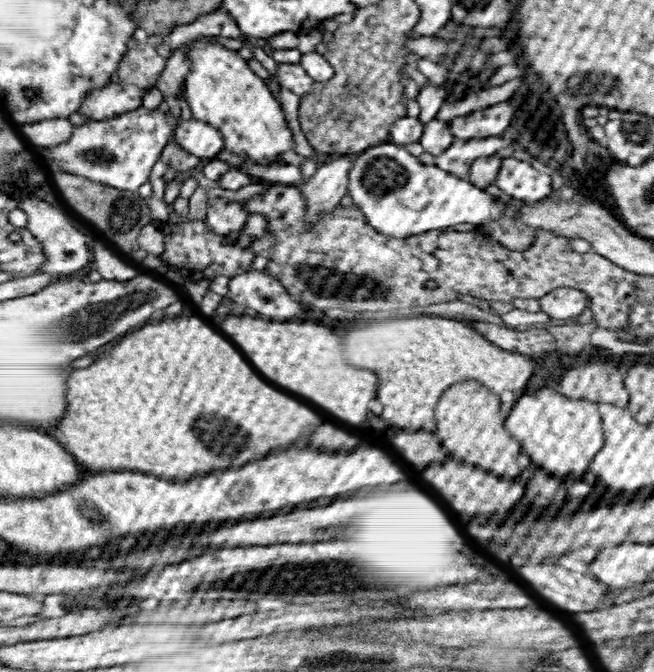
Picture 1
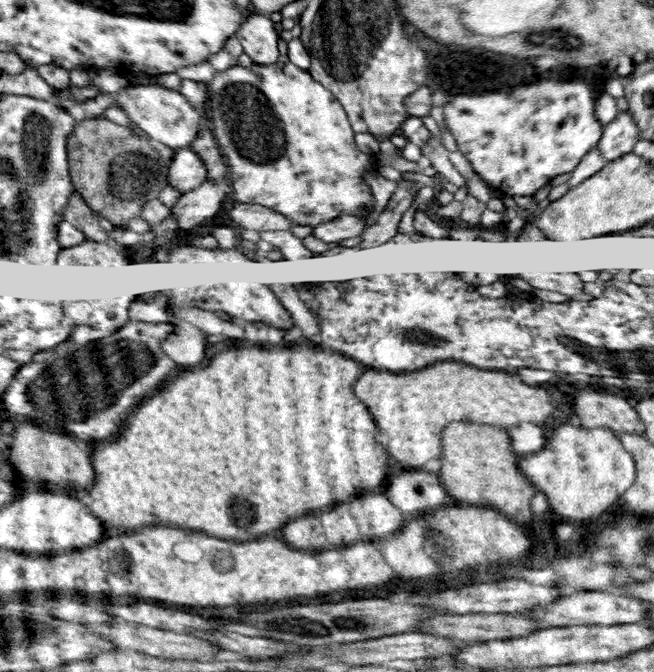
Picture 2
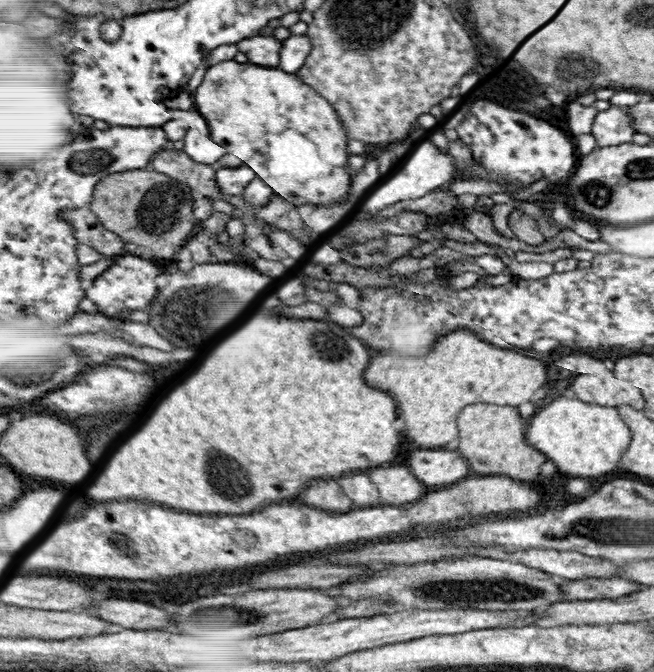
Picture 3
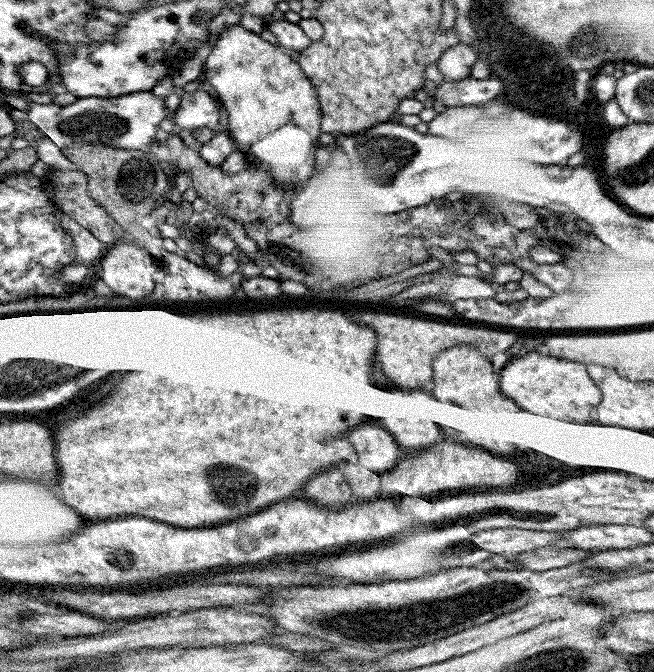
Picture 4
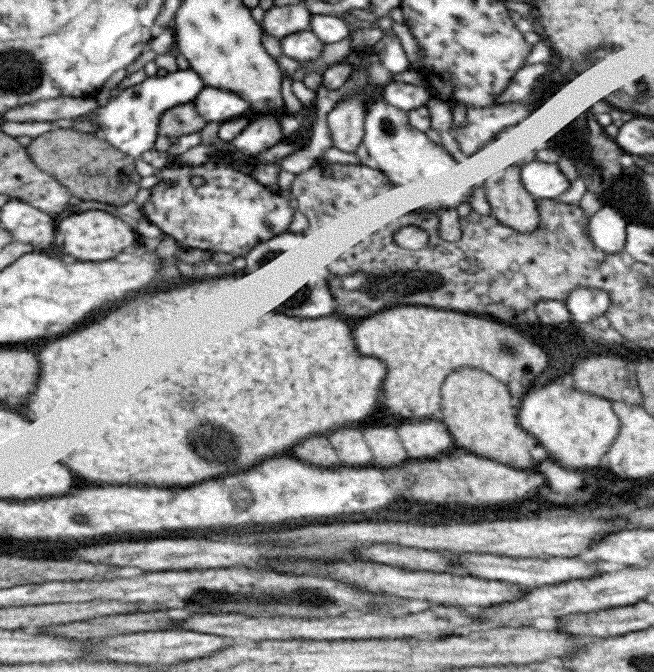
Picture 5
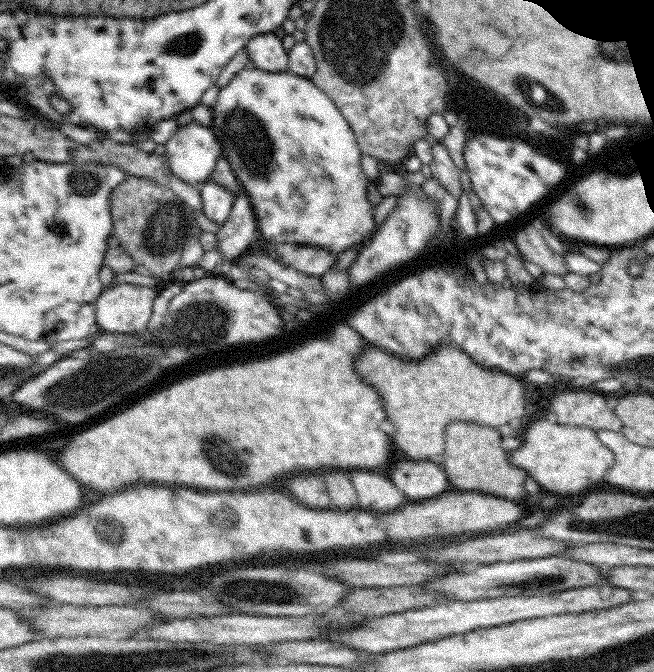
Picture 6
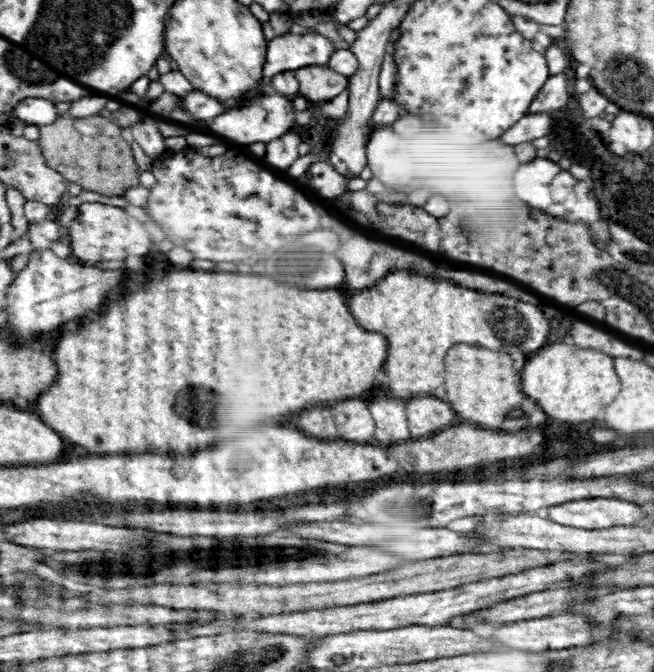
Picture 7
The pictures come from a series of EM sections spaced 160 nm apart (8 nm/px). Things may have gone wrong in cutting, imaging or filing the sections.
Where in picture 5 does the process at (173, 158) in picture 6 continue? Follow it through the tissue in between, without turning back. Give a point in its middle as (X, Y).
(216, 106)

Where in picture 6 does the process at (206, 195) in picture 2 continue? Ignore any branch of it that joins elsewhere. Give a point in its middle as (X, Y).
(240, 229)

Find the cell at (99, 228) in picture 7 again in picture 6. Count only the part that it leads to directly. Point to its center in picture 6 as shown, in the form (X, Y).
(125, 309)

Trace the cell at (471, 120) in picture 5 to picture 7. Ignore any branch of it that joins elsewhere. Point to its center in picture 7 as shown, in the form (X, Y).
(531, 127)

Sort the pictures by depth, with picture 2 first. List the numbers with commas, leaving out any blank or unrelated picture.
2, 6, 3, 4, 1, 5, 7

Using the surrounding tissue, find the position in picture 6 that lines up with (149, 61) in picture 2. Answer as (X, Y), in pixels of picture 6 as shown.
(169, 104)

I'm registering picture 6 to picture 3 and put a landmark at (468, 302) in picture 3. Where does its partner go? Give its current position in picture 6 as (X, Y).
(477, 316)

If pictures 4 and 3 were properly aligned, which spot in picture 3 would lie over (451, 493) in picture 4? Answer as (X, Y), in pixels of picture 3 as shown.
(472, 511)

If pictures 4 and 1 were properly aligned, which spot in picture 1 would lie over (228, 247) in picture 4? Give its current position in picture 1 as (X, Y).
(220, 259)

